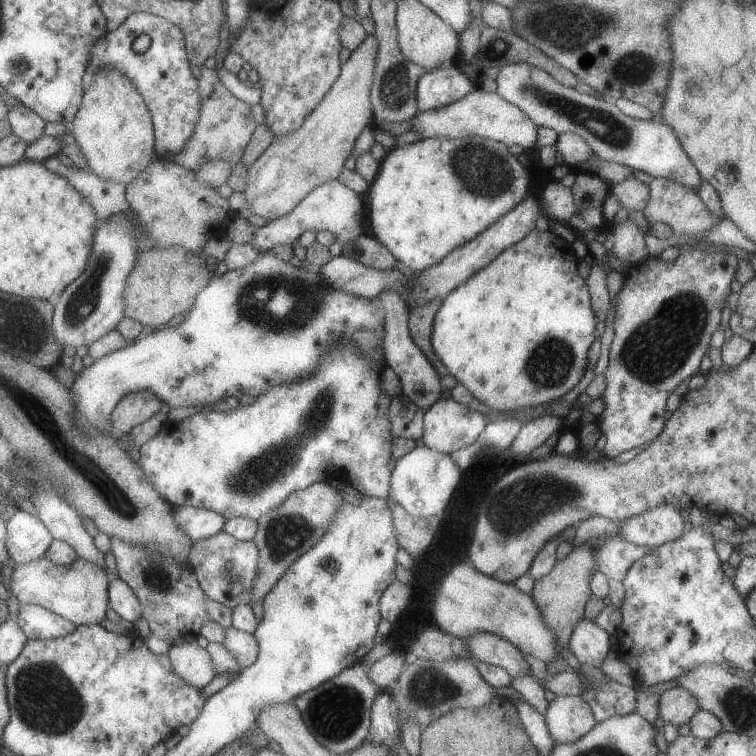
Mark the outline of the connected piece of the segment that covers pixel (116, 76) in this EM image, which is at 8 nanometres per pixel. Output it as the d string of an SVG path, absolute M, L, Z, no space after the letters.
M99 70L91 80L70 134L81 145L91 172L107 182L131 184L157 158L152 112L133 80L119 70Z

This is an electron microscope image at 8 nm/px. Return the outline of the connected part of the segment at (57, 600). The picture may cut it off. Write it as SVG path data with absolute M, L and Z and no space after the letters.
M45 556L27 564L16 565L8 586L21 605L44 606L77 626L101 625L107 618L111 606L110 583L105 568L99 568L85 558L79 558L73 564L63 566L55 564Z

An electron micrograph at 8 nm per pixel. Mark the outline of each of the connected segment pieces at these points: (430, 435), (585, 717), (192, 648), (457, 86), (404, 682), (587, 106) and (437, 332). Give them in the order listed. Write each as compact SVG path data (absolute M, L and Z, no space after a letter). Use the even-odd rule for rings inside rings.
M440 398L427 410L424 410L422 420L423 434L419 441L423 442L427 448L450 455L458 448L473 444L473 440L479 436L479 432L489 423L489 416L483 414L483 412L479 412L479 410L465 407L465 405L453 401L451 398Z
M556 696L548 702L542 717L555 744L579 740L596 723L591 709L580 696Z
M198 642L175 645L169 648L175 672L191 686L205 688L217 676L215 662L207 648Z
M449 62L437 69L426 71L416 84L415 98L420 112L443 108L463 96L476 86L463 74L456 63Z
M410 658L398 676L397 694L393 696L395 708L395 720L401 732L401 722L415 720L419 726L426 727L432 720L455 708L467 708L475 710L493 699L496 694L494 688L481 678L479 671L475 668L472 658L449 658L443 662L433 662L427 659ZM417 690L417 696L415 696ZM417 702L417 704L415 704Z
M507 64L499 69L496 93L503 100L525 113L538 127L547 127L557 132L573 132L580 136L597 156L605 162L617 162L633 170L641 170L653 178L667 178L697 191L701 175L691 159L685 154L675 132L657 119L629 117L611 100L598 99L559 84L549 74L530 64Z
M533 228L521 240L511 244L502 250L489 261L481 270L478 270L471 278L468 278L457 286L455 290L445 295L441 301L441 306L435 313L432 333L430 336L430 343L433 352L447 372L459 384L469 390L469 394L481 402L483 406L487 406L488 410L495 410L495 412L513 412L513 410L523 410L523 408L531 408L543 402L551 402L557 400L557 397L563 396L569 392L579 382L583 372L586 370L587 364L587 350L595 338L595 315L592 312L590 305L590 296L586 282L577 273L577 265L579 260L573 254L571 245L564 241L561 237L555 235L549 230L541 232L537 228Z

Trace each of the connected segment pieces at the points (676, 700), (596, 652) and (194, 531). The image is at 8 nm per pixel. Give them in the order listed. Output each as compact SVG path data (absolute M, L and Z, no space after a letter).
M677 685L663 691L657 701L658 717L677 727L688 724L697 709L693 695Z
M581 618L570 634L568 646L580 665L599 668L612 642L612 637L595 620Z
M177 506L174 513L179 530L189 534L195 542L215 536L224 530L226 523L226 518L218 512L199 507Z

